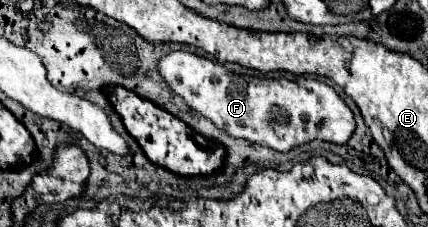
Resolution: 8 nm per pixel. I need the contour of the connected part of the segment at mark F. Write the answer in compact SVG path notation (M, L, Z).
M174 50L162 56L158 60L158 72L192 110L212 120L216 128L234 138L246 138L278 152L290 152L292 148L316 138L346 144L356 128L352 110L336 90L314 78L300 76L294 80L276 80L254 76L248 80L228 72L218 62L184 50Z

